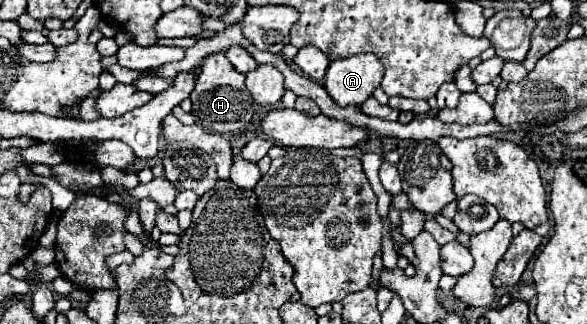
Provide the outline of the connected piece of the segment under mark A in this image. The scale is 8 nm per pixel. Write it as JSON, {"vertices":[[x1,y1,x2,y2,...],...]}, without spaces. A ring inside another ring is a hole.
{"vertices":[[374,54,334,60,324,76,324,88,340,106,360,106,380,86,384,74,382,62]]}

